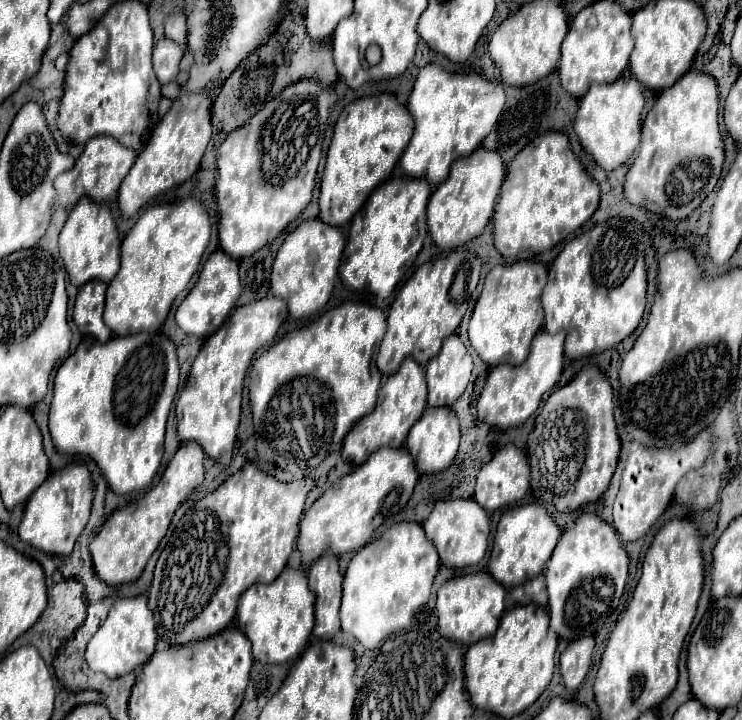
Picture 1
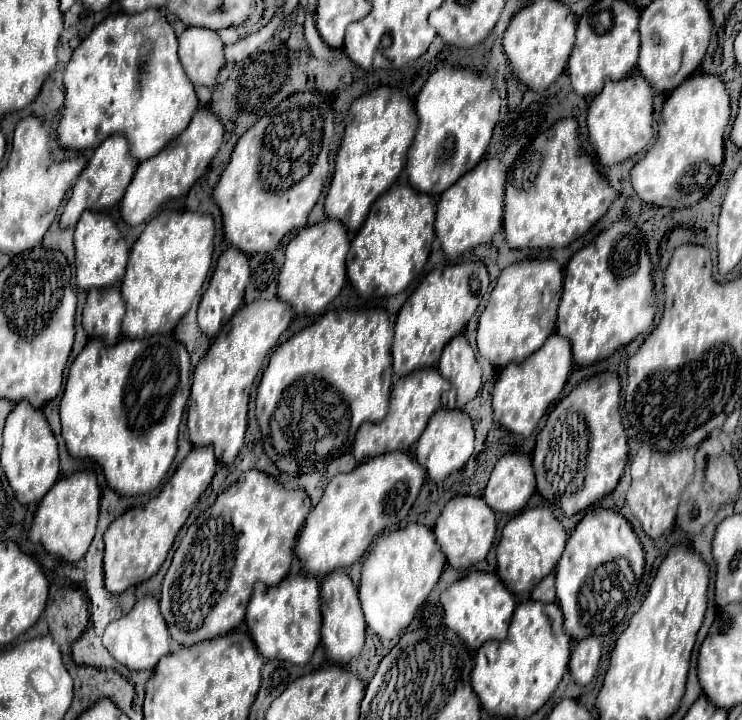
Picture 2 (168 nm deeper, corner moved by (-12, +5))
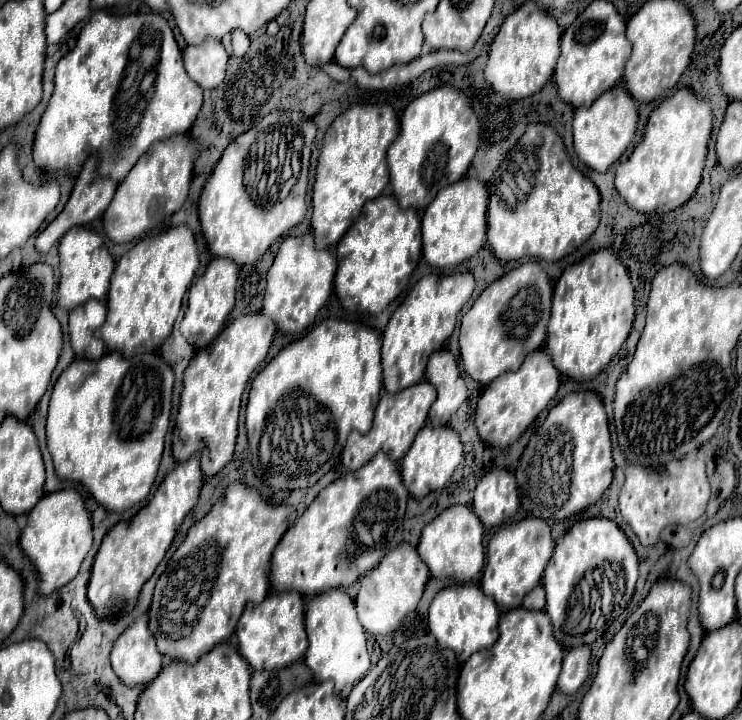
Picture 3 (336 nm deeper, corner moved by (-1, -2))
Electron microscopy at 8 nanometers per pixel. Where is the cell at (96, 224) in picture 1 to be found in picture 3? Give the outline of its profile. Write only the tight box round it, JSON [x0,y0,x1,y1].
[57,227,115,309]

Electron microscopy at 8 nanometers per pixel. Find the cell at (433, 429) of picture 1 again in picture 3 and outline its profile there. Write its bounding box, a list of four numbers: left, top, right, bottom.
[401,425,463,499]

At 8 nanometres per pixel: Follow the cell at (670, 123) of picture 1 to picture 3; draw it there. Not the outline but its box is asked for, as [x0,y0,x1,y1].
[615,89,715,213]

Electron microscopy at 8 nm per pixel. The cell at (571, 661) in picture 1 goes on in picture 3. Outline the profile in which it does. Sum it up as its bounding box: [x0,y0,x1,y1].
[557,645,591,695]

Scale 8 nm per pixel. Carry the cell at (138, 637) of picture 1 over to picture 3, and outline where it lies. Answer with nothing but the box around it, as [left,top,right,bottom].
[111,615,163,685]

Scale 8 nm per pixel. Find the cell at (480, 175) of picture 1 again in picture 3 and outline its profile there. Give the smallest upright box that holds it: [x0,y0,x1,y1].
[421,177,487,267]

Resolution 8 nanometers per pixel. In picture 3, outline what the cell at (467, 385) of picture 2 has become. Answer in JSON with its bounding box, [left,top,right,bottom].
[427,351,467,427]

